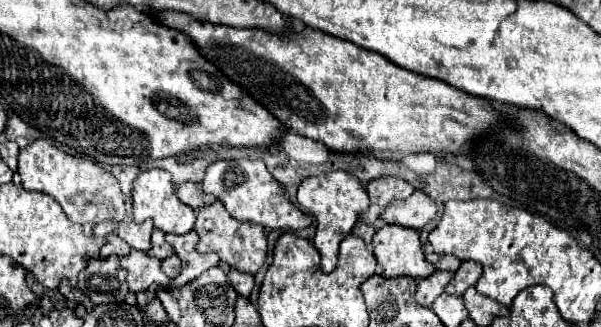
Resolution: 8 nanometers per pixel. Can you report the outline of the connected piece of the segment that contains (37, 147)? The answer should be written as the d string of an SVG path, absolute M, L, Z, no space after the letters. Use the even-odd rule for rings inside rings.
M35 139L19 151L17 173L21 175L23 187L27 191L41 191L51 195L63 207L67 217L79 225L99 223L113 217L115 221L123 221L125 201L117 179L99 163L73 157L51 145L47 139Z

